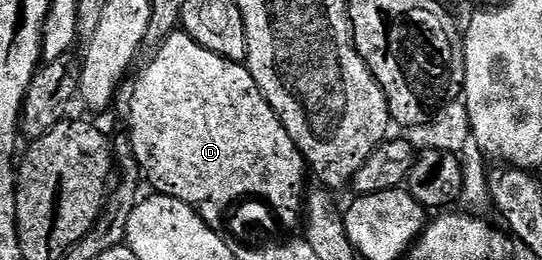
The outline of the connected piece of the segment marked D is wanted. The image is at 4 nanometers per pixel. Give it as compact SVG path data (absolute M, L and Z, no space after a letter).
M177 31L164 38L155 53L156 58L136 78L133 76L131 79L125 80L118 90L118 109L120 105L121 111L124 112L124 121L128 124L126 136L132 142L132 155L136 159L136 164L140 166L146 181L156 188L153 190L159 196L173 197L186 203L212 229L215 227L216 221L220 221L220 212L225 207L235 205L236 202L252 197L255 193L264 193L264 197L268 197L268 201L272 201L272 205L276 205L276 209L302 209L302 198L306 193L306 188L304 189L306 162L300 156L300 148L294 143L294 139L290 139L286 127L282 127L278 115L262 95L258 83L254 83L247 64L228 61L225 57L214 55L214 51L206 51L206 47L202 47L197 41L190 39L190 35L183 31Z

